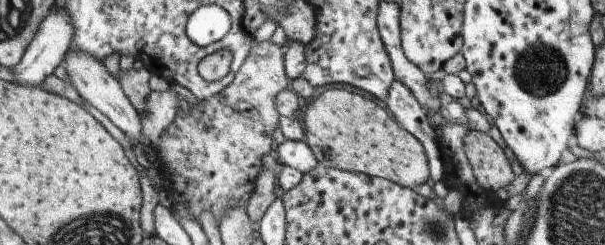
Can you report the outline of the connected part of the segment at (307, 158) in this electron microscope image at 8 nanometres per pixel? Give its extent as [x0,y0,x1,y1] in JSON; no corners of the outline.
[276,140,321,174]

